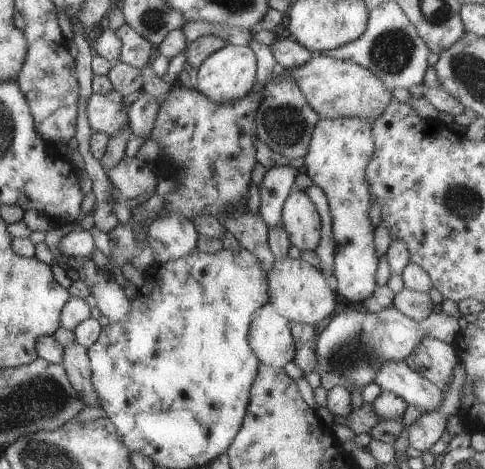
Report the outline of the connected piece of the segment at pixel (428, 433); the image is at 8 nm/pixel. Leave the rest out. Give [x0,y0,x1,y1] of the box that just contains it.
[408,411,446,453]

